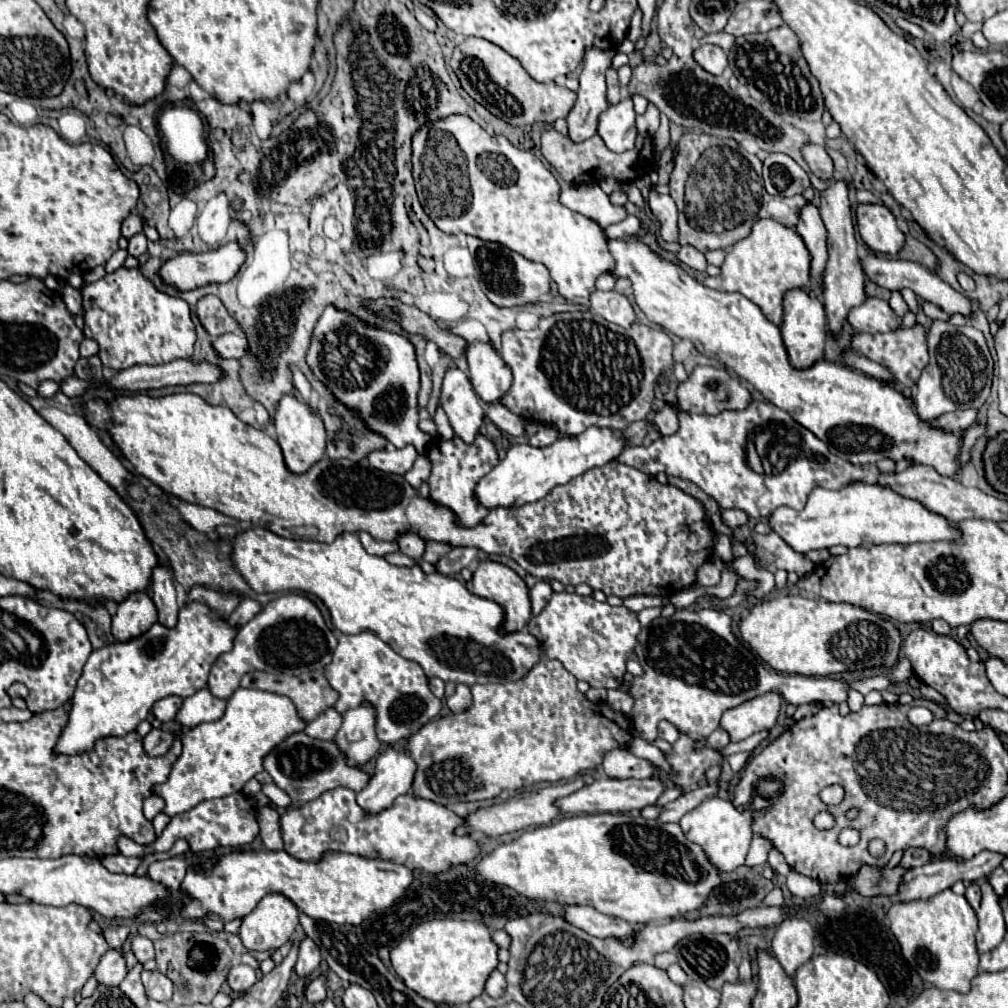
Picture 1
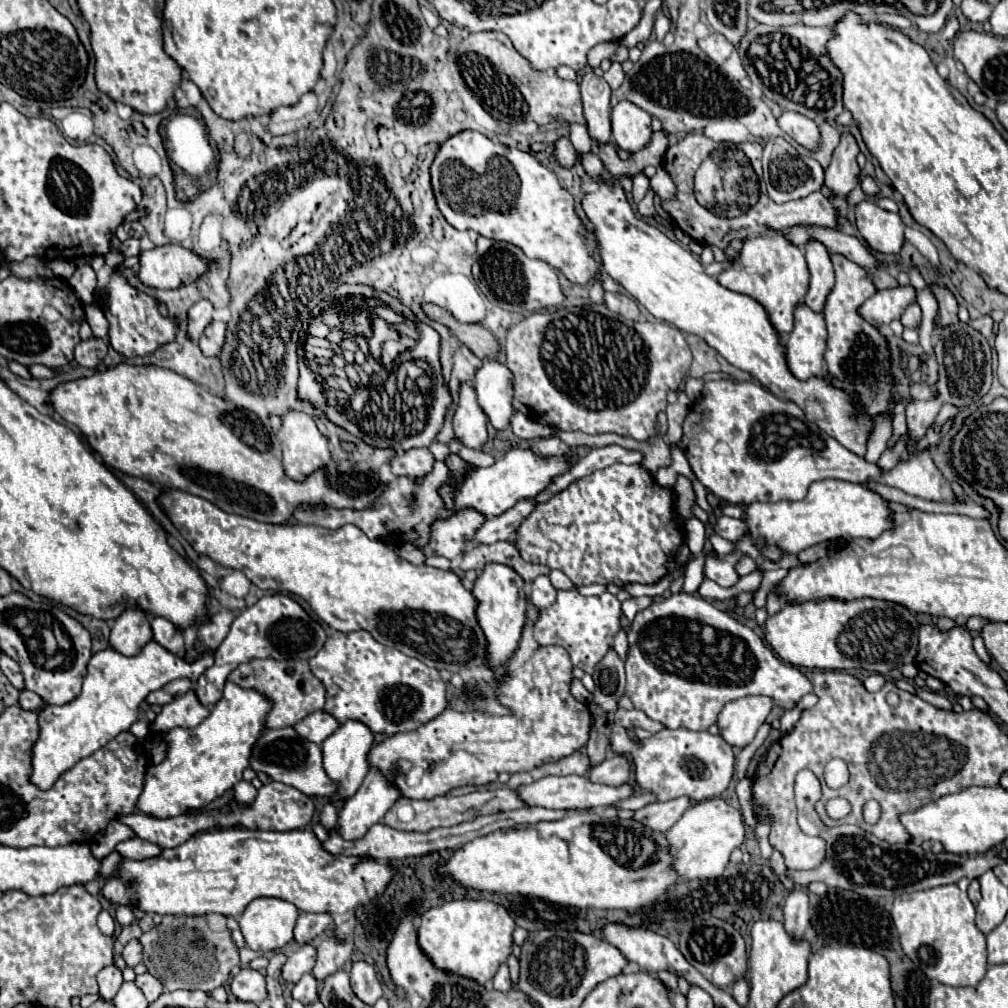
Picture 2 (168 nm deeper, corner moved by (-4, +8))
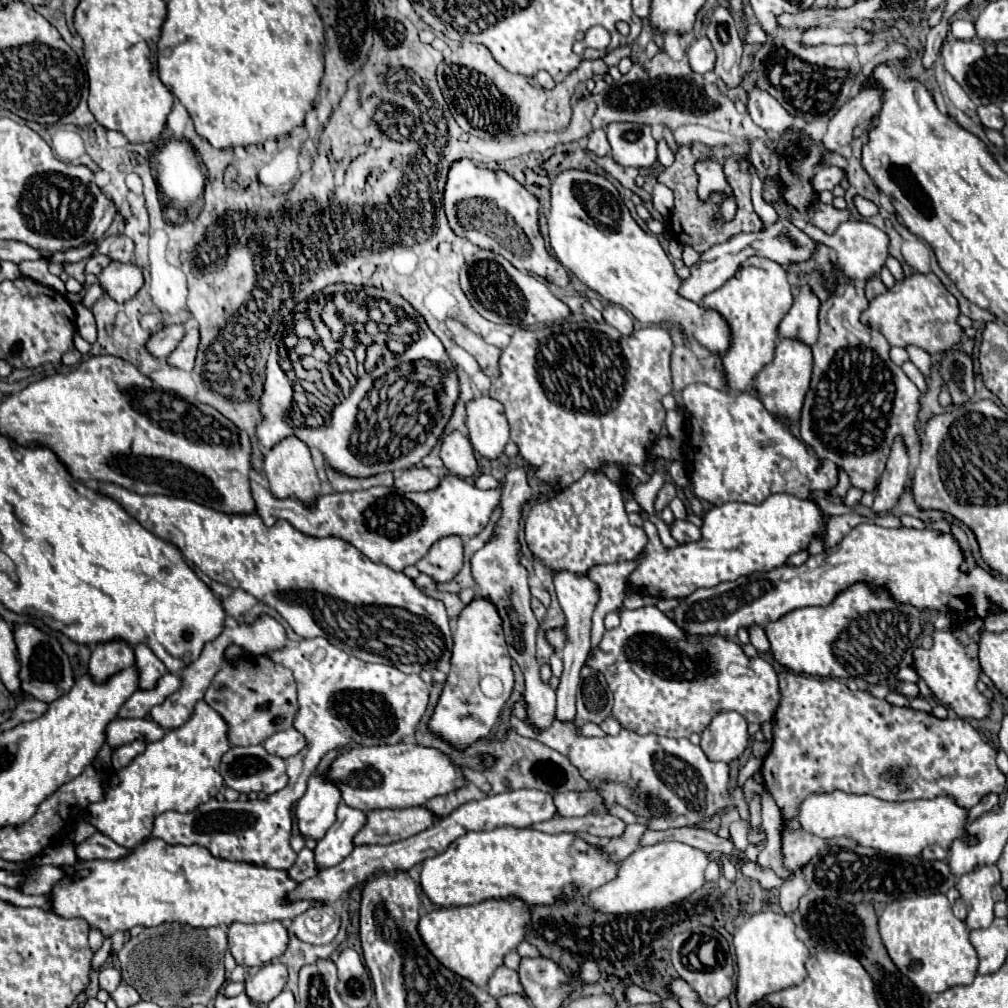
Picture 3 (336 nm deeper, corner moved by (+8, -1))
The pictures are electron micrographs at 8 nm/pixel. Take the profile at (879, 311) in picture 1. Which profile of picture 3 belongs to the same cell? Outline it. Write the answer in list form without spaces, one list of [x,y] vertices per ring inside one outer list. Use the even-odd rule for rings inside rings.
[[[912,274],[908,278],[904,278],[902,282],[896,282],[886,294],[882,296],[876,296],[870,306],[862,312],[860,316],[860,322],[870,326],[870,328],[876,328],[878,332],[884,334],[884,338],[892,344],[892,346],[908,346],[908,344],[914,344],[914,346],[920,346],[924,348],[928,354],[938,354],[942,350],[948,350],[952,346],[956,346],[960,340],[962,340],[962,328],[956,324],[956,316],[960,314],[958,310],[958,302],[956,298],[942,286],[942,282],[938,280],[936,274]]]

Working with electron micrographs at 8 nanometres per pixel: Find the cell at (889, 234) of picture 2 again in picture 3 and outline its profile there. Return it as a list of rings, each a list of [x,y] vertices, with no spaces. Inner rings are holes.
[[[796,212],[790,216],[792,222],[802,228],[806,234],[810,234],[814,240],[818,240],[820,244],[832,248],[836,252],[836,262],[838,266],[842,268],[842,272],[852,278],[852,280],[868,280],[870,276],[878,274],[880,268],[884,266],[886,258],[888,258],[888,236],[884,230],[876,228],[874,224],[870,222],[864,222],[864,220],[848,220],[848,222],[842,222],[840,228],[834,232],[834,234],[824,234],[820,232],[816,226],[810,224],[810,220],[806,218],[806,214],[802,212]]]

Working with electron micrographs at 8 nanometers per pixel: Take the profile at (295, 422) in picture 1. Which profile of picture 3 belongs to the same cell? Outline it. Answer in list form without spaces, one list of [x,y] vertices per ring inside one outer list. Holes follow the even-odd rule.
[[[288,436],[288,438],[280,440],[272,450],[266,452],[264,472],[268,476],[270,490],[276,498],[298,498],[304,504],[312,504],[314,498],[320,494],[320,478],[316,474],[310,450],[296,436]]]

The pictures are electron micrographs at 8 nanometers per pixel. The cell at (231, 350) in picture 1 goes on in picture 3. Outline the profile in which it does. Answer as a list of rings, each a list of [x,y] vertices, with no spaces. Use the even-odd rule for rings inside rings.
[[[188,320],[186,322],[186,336],[178,344],[178,348],[168,356],[168,364],[176,366],[180,370],[192,372],[194,360],[196,360],[196,352],[198,352],[198,344],[200,344],[200,330],[194,324],[190,326],[190,320]]]

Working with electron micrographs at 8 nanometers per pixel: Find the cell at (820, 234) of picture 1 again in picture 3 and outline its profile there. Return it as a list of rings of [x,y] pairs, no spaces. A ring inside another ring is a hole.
[[[810,286],[798,288],[792,308],[782,318],[778,330],[784,338],[798,338],[806,344],[814,344],[818,338],[818,306],[820,300]]]

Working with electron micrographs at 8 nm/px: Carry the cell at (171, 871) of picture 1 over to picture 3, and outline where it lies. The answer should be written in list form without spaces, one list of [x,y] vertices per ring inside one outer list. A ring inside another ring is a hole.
[[[92,834],[84,844],[76,846],[76,856],[84,858],[84,860],[92,860],[92,858],[124,858],[124,854],[128,854],[126,846],[116,846],[116,842],[112,842],[112,838],[108,838],[106,834]]]

